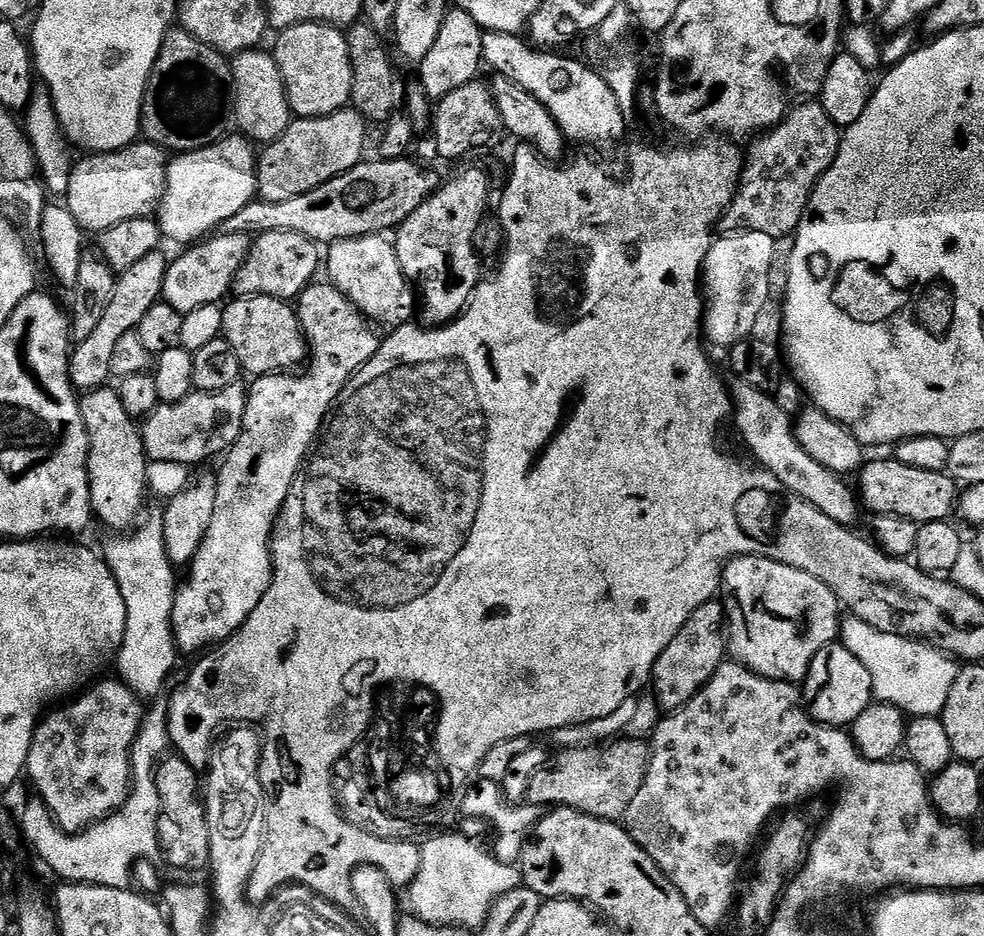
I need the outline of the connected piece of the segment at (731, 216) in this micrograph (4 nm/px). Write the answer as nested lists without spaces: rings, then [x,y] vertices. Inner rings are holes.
[[[800,102],[797,108],[795,105],[779,124],[757,135],[751,141],[752,149],[747,149],[744,169],[740,171],[740,183],[736,186],[736,196],[722,217],[725,229],[761,232],[770,234],[773,238],[791,237],[802,222],[802,214],[816,188],[816,183],[834,162],[841,139],[841,129],[837,128],[830,114],[826,114],[826,110],[819,102]]]

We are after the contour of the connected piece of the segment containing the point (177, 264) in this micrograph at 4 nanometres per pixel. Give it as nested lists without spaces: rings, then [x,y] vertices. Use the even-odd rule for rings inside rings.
[[[220,232],[185,247],[181,251],[184,253],[177,260],[173,259],[166,270],[163,303],[174,306],[174,310],[178,310],[178,314],[184,317],[198,310],[198,306],[220,304],[232,292],[232,283],[238,270],[242,270],[242,262],[246,262],[250,254],[252,241],[253,237],[246,232],[242,234]]]

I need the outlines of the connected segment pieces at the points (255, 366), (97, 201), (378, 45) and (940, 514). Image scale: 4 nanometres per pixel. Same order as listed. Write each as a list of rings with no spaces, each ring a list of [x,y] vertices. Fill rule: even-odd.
[[[241,296],[232,298],[223,305],[224,313],[222,314],[222,338],[226,342],[230,342],[230,346],[234,346],[234,354],[238,354],[238,362],[241,369],[245,373],[249,372],[249,377],[271,376],[273,374],[283,373],[285,370],[292,370],[295,364],[303,365],[308,355],[308,341],[304,339],[304,329],[300,326],[300,319],[296,317],[295,307],[287,300],[279,300],[278,298],[270,298],[269,296]]]
[[[133,142],[117,152],[98,152],[85,157],[85,160],[75,161],[66,195],[66,207],[85,233],[99,234],[110,230],[110,226],[118,226],[118,222],[130,222],[130,218],[152,216],[159,209],[160,199],[166,190],[168,173],[169,157],[165,149],[159,148],[157,144]]]
[[[357,22],[347,29],[346,35],[348,37],[348,49],[350,50],[350,62],[352,63],[352,98],[350,101],[351,107],[355,109],[355,111],[359,112],[360,115],[364,117],[365,121],[372,122],[372,120],[380,120],[380,122],[387,122],[401,109],[402,103],[405,101],[406,98],[406,87],[404,88],[403,82],[400,81],[399,74],[396,73],[395,66],[392,65],[393,53],[390,51],[390,48],[390,53],[388,53],[388,48],[386,45],[384,45],[383,38],[380,37],[383,36],[381,29],[375,28],[373,24],[367,22]]]
[[[894,458],[871,460],[858,472],[858,500],[867,511],[869,508],[869,513],[898,514],[910,518],[918,526],[949,519],[949,512],[951,508],[953,511],[958,500],[958,485],[951,476],[934,470],[918,470],[915,466],[902,466],[902,462]]]

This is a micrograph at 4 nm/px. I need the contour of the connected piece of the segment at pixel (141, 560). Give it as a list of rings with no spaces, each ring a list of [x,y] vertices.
[[[145,519],[131,534],[120,534],[102,548],[108,569],[122,590],[126,602],[126,634],[118,653],[119,679],[131,685],[138,696],[156,696],[176,668],[178,649],[172,633],[172,610],[178,587],[174,565],[166,554],[162,538],[163,519]]]

